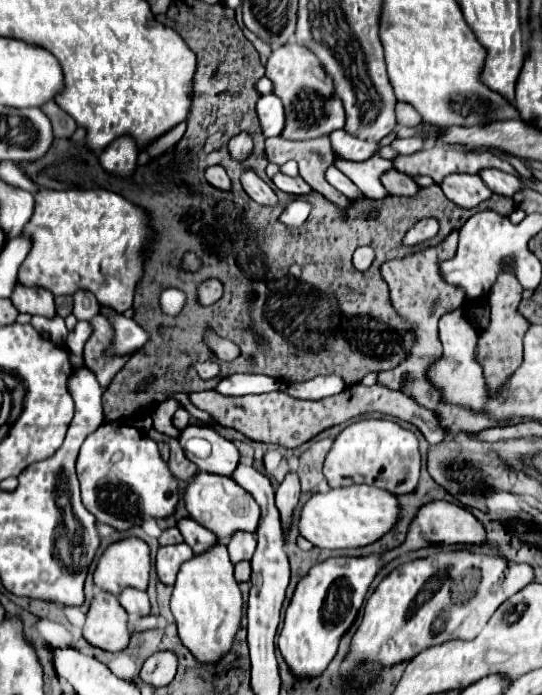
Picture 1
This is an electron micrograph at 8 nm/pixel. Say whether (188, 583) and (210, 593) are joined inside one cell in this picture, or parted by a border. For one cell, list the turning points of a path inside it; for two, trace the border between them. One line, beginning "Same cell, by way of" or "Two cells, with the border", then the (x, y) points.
Same cell, by way of (188, 587)

